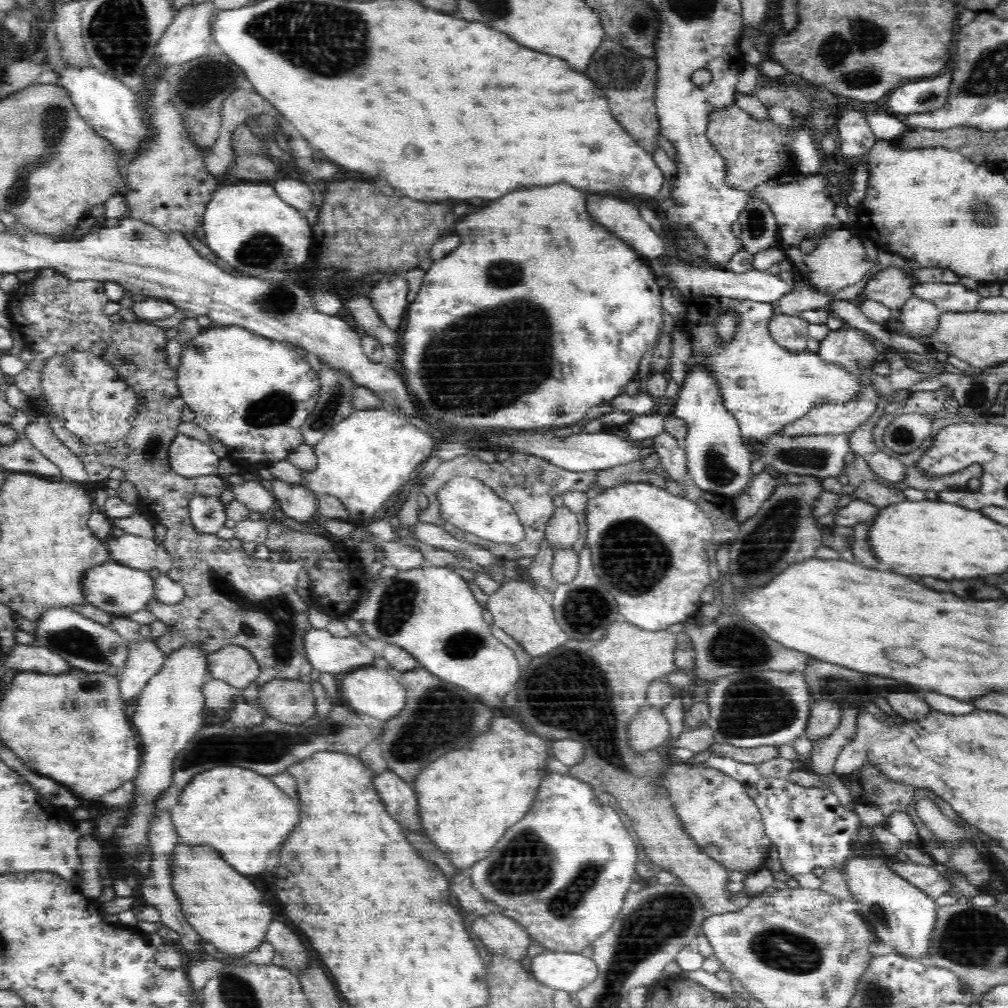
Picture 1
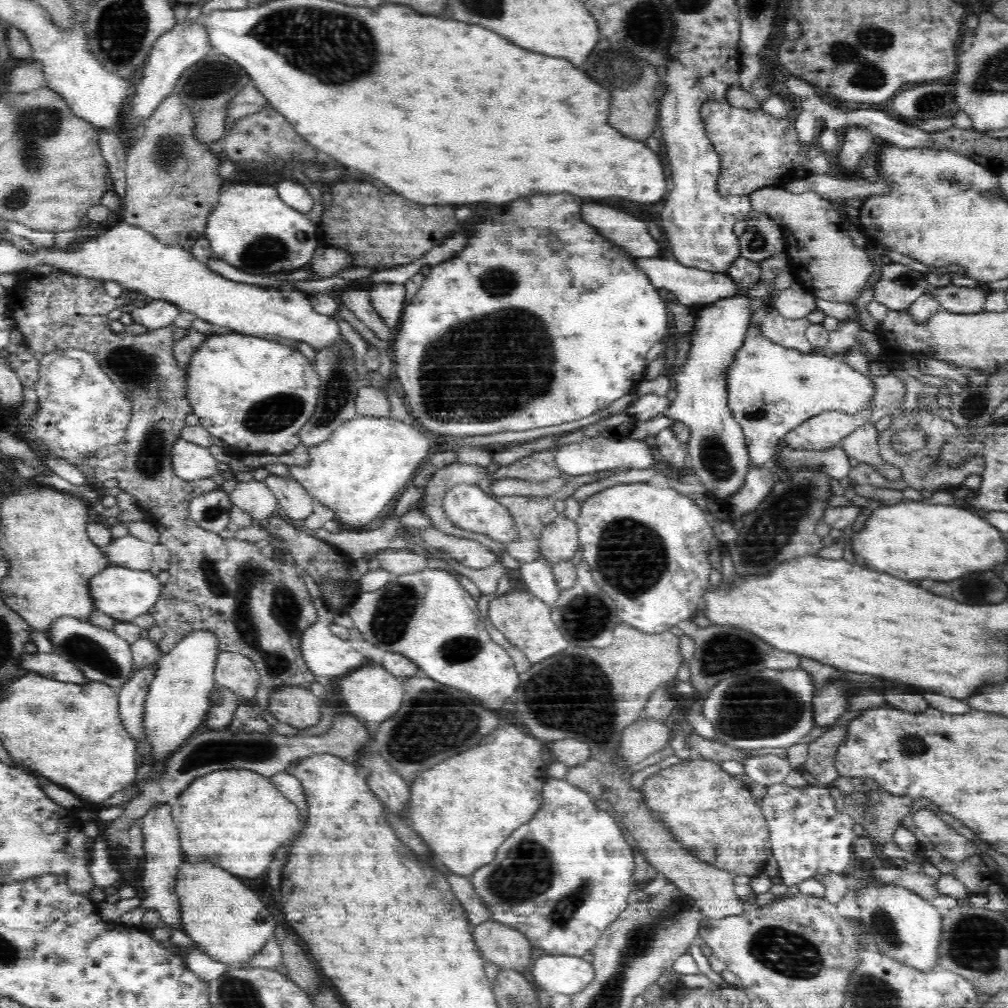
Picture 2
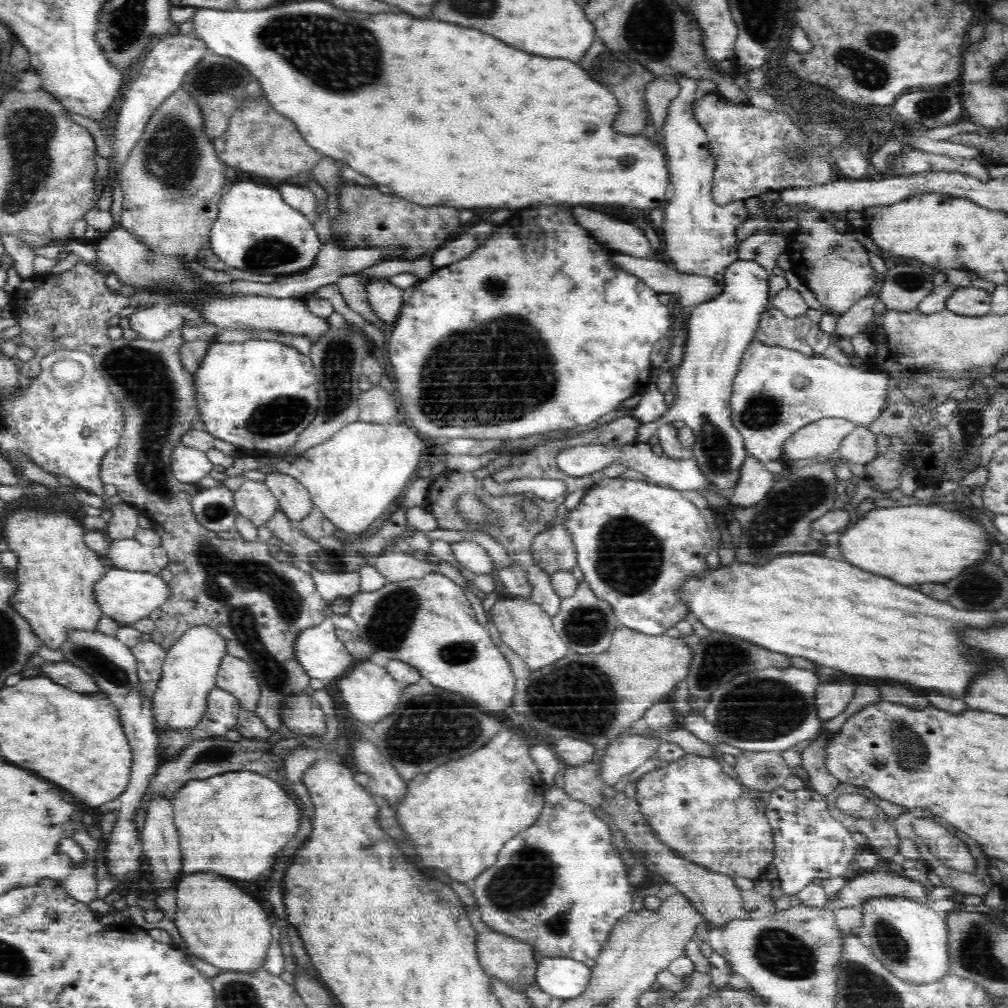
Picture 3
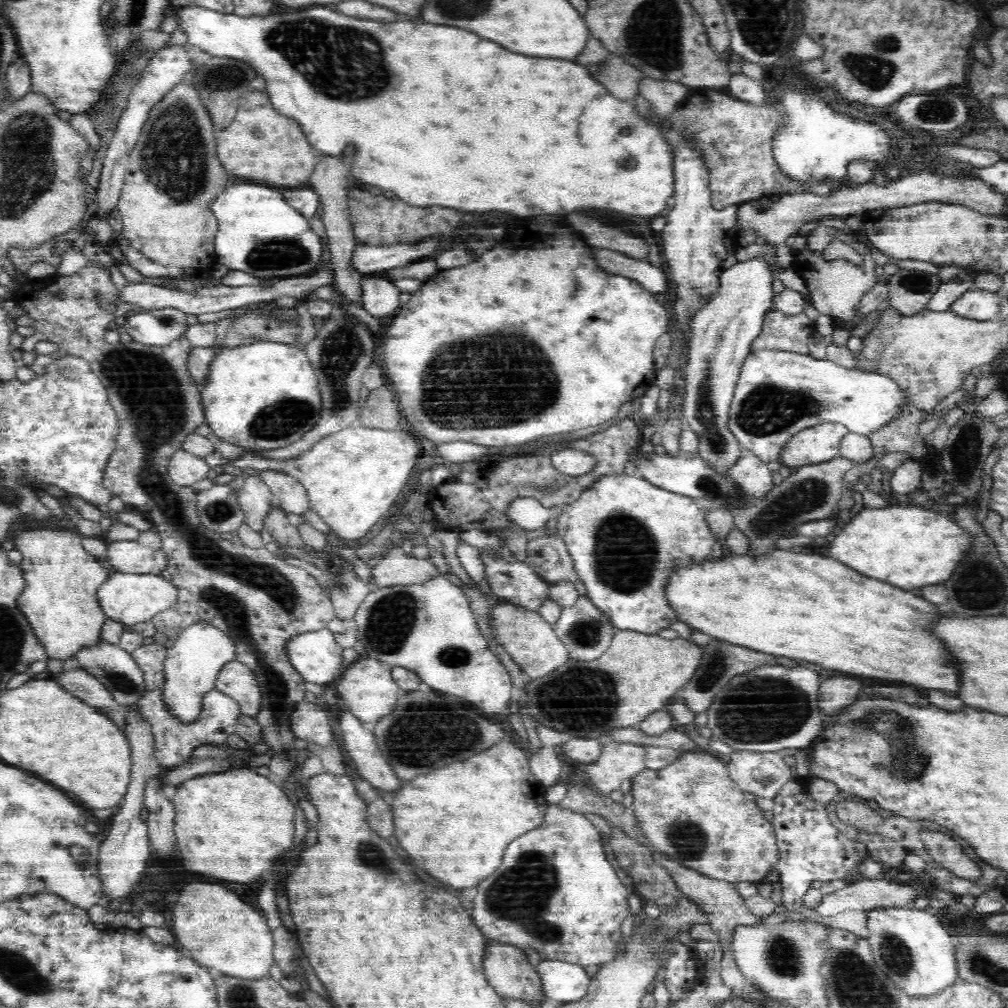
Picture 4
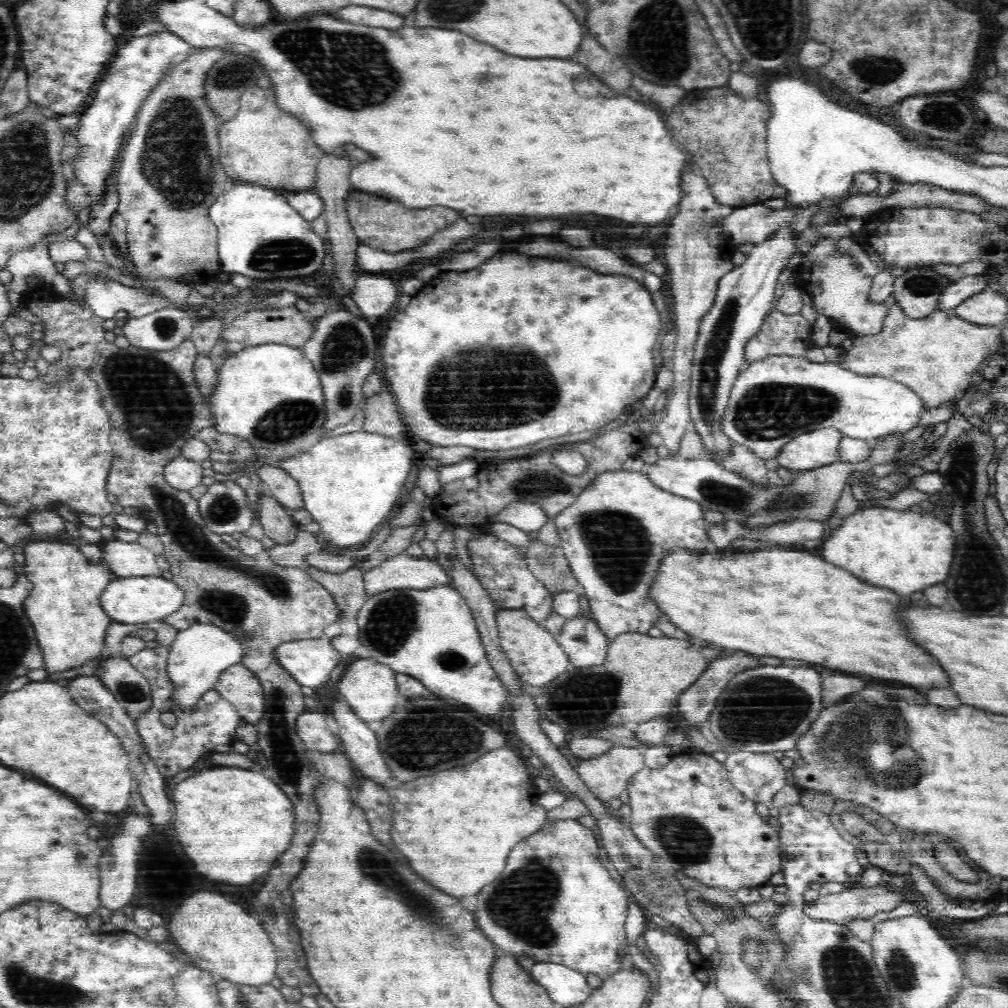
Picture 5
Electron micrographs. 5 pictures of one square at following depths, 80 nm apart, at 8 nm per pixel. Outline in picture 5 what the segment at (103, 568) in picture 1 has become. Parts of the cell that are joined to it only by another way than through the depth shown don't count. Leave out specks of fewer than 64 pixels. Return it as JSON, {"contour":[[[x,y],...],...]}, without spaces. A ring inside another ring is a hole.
{"contour":[[[156,575],[113,576],[100,594],[101,607],[112,621],[124,624],[142,624],[159,620],[162,616],[175,616],[183,605],[184,594],[171,580]]]}

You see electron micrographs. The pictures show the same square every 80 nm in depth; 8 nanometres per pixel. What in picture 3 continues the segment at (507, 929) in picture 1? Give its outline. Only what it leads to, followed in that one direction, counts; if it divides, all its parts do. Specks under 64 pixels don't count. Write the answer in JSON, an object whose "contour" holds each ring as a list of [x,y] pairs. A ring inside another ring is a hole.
{"contour":[[[491,926],[485,927],[475,938],[480,964],[487,974],[526,985],[534,982],[537,961],[533,946],[514,935],[496,931]]]}

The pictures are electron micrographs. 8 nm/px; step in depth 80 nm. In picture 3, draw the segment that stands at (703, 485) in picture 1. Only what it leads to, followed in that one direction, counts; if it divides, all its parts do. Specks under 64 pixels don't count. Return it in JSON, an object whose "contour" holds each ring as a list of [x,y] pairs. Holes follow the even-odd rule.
{"contour":[[[739,258],[738,260],[736,260],[736,262],[733,262],[727,268],[725,275],[722,277],[722,279],[725,281],[725,291],[723,292],[723,294],[719,297],[716,297],[715,299],[712,299],[711,301],[708,301],[707,303],[696,305],[688,310],[690,317],[690,321],[687,328],[687,331],[689,333],[688,340],[683,350],[683,358],[677,360],[679,369],[676,370],[676,372],[674,372],[674,380],[676,380],[676,390],[678,392],[676,392],[676,396],[672,406],[670,406],[668,410],[664,412],[664,414],[662,414],[662,420],[664,420],[664,422],[670,422],[671,424],[672,420],[677,420],[678,423],[689,426],[692,429],[692,431],[694,431],[694,444],[692,444],[692,448],[688,452],[688,456],[696,462],[696,466],[698,467],[698,469],[700,469],[702,475],[706,477],[706,482],[710,483],[710,485],[712,485],[712,488],[715,488],[715,490],[717,490],[718,492],[735,488],[735,486],[739,483],[740,480],[741,468],[744,466],[744,464],[747,463],[749,456],[748,450],[745,446],[745,438],[742,436],[742,433],[739,431],[739,428],[736,428],[736,425],[734,424],[734,422],[732,422],[731,419],[732,412],[730,396],[732,396],[732,384],[734,376],[736,375],[738,364],[740,364],[742,356],[748,349],[748,344],[751,342],[751,339],[755,336],[756,330],[758,329],[760,317],[763,314],[764,306],[767,303],[767,289],[769,287],[767,284],[766,271],[767,269],[765,269],[763,266],[760,266],[760,264],[754,261],[742,260]]]}

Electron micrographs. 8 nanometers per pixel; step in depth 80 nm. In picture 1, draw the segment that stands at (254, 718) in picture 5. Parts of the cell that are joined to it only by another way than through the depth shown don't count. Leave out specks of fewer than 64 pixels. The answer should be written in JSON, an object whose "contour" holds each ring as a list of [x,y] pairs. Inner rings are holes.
{"contour":[[[226,644],[204,657],[206,672],[242,690],[260,674],[256,657],[243,644]]]}

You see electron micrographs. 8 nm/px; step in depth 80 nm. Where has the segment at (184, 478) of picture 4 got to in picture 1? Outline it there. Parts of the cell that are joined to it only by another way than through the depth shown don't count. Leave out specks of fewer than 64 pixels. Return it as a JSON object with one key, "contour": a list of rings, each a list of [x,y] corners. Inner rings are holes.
{"contour":[[[178,433],[168,452],[170,468],[184,476],[215,474],[220,458],[212,452],[210,443],[194,436]]]}

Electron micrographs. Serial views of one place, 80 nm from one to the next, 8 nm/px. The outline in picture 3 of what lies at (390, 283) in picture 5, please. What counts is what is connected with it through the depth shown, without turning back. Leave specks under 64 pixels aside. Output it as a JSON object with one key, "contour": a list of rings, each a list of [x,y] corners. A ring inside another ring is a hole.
{"contour":[[[384,280],[366,283],[367,297],[376,315],[393,327],[402,312],[404,290]]]}

